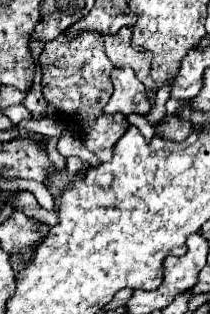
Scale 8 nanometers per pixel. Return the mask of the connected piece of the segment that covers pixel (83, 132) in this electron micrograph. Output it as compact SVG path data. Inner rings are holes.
M64 30L58 34L58 38L46 42L38 62L42 66L42 96L56 108L58 120L70 122L70 130L78 132L84 146L98 156L98 164L108 162L118 138L122 138L122 134L128 130L128 120L124 114L104 114L104 106L112 94L112 82L108 76L114 66L104 54L102 36L94 32L82 32L68 40Z

